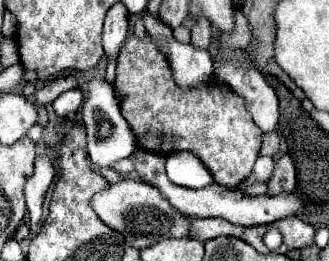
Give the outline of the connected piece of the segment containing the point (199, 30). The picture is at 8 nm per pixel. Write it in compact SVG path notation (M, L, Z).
M198 19L192 27L190 45L196 47L196 49L208 49L212 39L214 39L214 29L210 27L210 23L206 19Z

